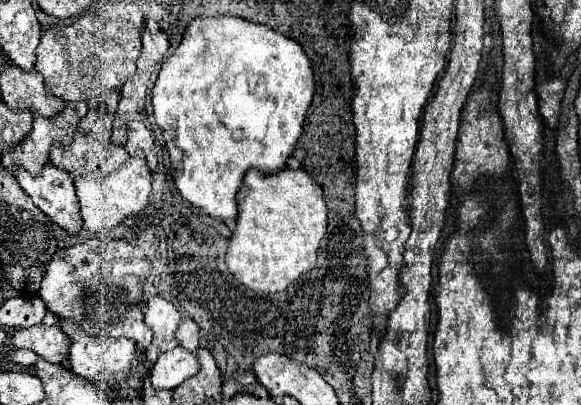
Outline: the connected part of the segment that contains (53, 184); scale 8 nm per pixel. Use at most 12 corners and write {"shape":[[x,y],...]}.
{"shape":[[44,163],[16,169],[20,187],[56,225],[82,229],[72,175]]}

